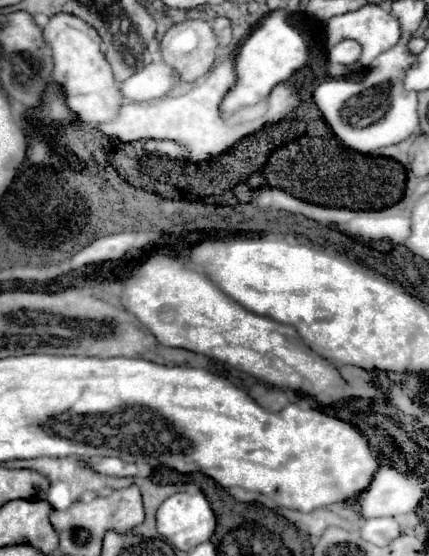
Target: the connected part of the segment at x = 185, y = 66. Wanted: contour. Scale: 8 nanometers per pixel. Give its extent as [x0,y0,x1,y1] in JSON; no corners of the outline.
[160,19,218,81]

